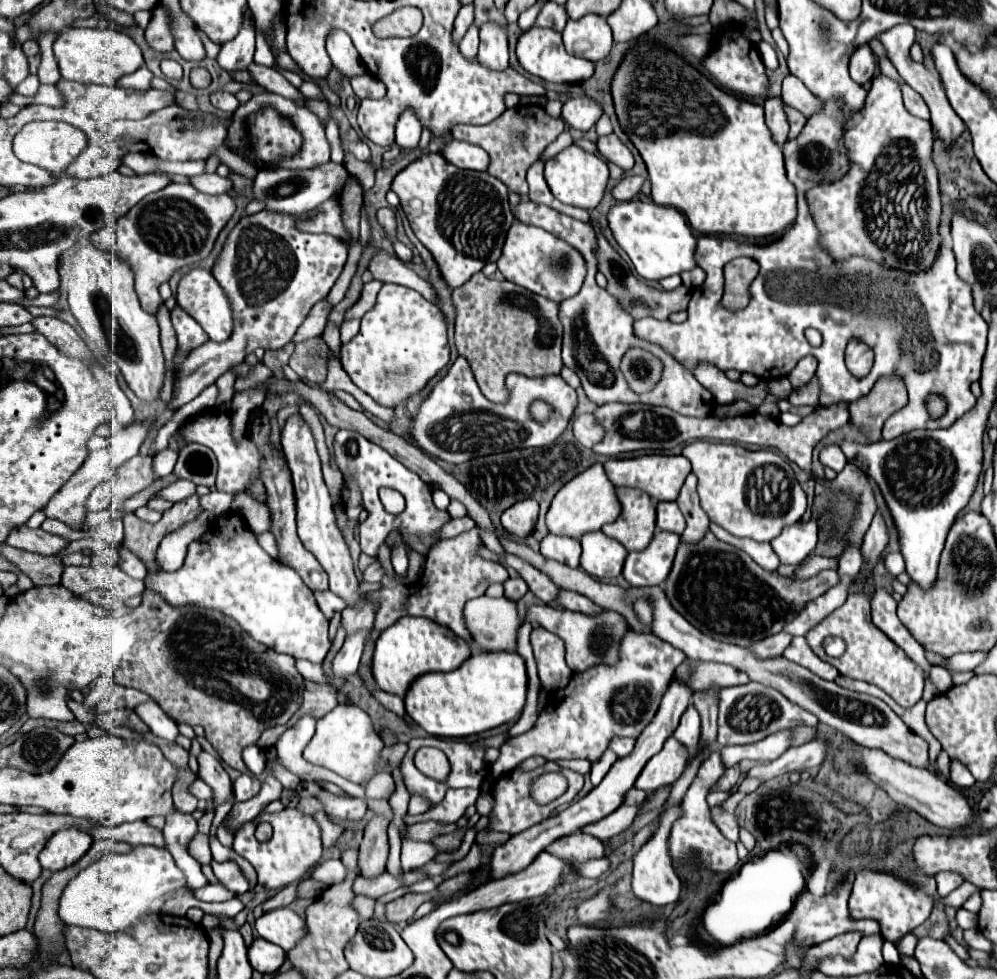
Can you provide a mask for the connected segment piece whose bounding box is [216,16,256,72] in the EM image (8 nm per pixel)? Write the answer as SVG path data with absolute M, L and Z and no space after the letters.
M244 16L240 32L222 46L222 50L216 58L220 68L226 72L246 70L252 64L254 42L256 42L256 28L252 22L252 16Z

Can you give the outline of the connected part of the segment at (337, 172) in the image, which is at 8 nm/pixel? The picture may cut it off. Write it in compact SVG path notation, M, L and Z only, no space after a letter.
M326 162L316 166L316 168L308 168L308 170L260 170L254 182L254 196L262 202L266 202L266 210L272 212L286 212L286 214L300 214L300 212L308 212L316 206L320 206L322 202L330 200L332 196L341 194L347 181L348 173L342 164L334 162Z

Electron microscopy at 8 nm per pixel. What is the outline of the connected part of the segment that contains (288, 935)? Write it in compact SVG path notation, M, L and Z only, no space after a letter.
M276 908L276 910L264 912L256 920L256 932L264 940L278 944L288 952L304 938L306 922L290 908Z

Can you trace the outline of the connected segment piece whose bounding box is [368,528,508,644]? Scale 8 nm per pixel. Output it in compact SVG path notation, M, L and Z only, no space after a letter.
M476 528L466 534L460 534L456 538L440 540L426 556L426 568L420 578L420 586L418 584L404 586L396 580L396 573L391 564L391 549L384 542L378 552L378 560L384 566L380 590L368 592L368 596L378 602L378 614L376 614L374 626L378 630L386 630L402 616L424 616L424 618L430 618L430 620L442 624L442 626L448 626L456 636L460 636L468 644L472 644L474 642L472 634L468 632L468 628L464 624L464 614L462 614L464 604L476 596L482 596L490 584L494 584L494 582L502 584L508 580L508 570L504 566L500 566L496 562L488 562L476 554L476 548L480 542L482 540L480 540Z

